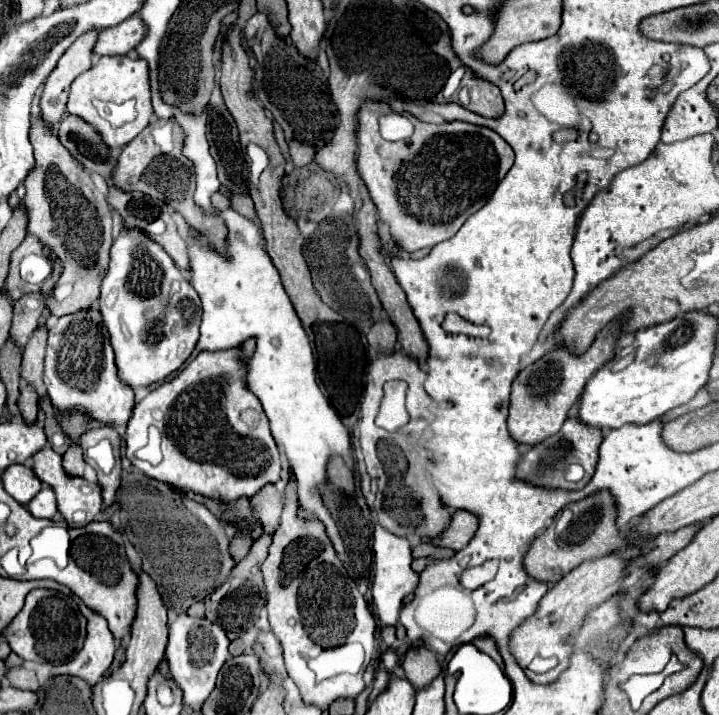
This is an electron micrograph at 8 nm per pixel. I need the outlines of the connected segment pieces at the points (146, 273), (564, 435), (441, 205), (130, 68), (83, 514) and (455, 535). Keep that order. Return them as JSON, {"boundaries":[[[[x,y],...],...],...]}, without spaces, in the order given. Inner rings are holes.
{"boundaries":[[[[121,228],[117,240],[111,246],[111,262],[107,276],[101,284],[99,310],[103,314],[103,322],[111,334],[111,344],[115,350],[115,362],[119,368],[119,376],[131,388],[149,386],[159,382],[181,368],[181,364],[193,352],[199,338],[201,324],[201,300],[195,288],[187,282],[183,272],[175,268],[175,262],[151,240],[145,232],[137,228]]],[[[571,416],[571,418],[565,420],[565,424],[561,426],[561,430],[555,436],[535,444],[529,452],[525,452],[521,456],[519,466],[517,466],[517,476],[531,482],[531,484],[547,486],[547,488],[569,488],[569,490],[583,488],[595,472],[597,452],[599,452],[601,440],[603,440],[603,432],[599,432],[599,428],[587,428],[587,424],[579,424],[579,420],[575,420],[575,416]],[[573,462],[577,462],[585,468],[585,476],[579,482],[567,482],[563,478],[565,466],[569,466]]],[[[365,100],[357,112],[357,172],[367,186],[367,192],[377,206],[377,216],[389,224],[393,240],[405,252],[415,252],[419,248],[433,248],[437,242],[443,242],[457,234],[463,222],[475,212],[481,210],[497,184],[513,166],[513,148],[491,128],[469,124],[469,122],[443,122],[429,124],[413,118],[413,134],[405,140],[383,140],[379,134],[379,112],[383,112],[385,102]]],[[[127,54],[101,56],[87,72],[83,72],[71,84],[67,112],[77,114],[89,124],[93,124],[109,148],[125,146],[155,116],[151,104],[151,82],[149,82],[147,60],[131,58]]],[[[45,446],[43,450],[39,450],[33,456],[31,468],[39,476],[39,480],[43,480],[45,484],[49,484],[55,490],[57,508],[59,508],[59,512],[63,514],[63,518],[67,520],[67,524],[71,528],[87,526],[89,522],[93,522],[101,514],[103,510],[103,490],[99,488],[99,484],[91,484],[85,478],[67,476],[67,472],[63,472],[63,466],[61,466],[61,456],[51,446]]],[[[457,510],[453,514],[449,528],[443,532],[441,540],[435,546],[463,550],[469,544],[471,536],[475,536],[475,532],[479,528],[477,524],[479,524],[479,516],[475,516],[473,512],[467,512],[467,510]]]]}

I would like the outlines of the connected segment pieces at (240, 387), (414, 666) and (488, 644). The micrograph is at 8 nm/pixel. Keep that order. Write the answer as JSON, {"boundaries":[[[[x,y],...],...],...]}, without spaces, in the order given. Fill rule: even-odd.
{"boundaries":[[[[255,340],[243,342],[239,348],[229,348],[223,352],[199,352],[187,368],[183,368],[173,380],[163,382],[157,390],[149,392],[133,410],[133,416],[127,424],[125,444],[127,444],[127,458],[133,462],[135,468],[139,468],[143,474],[161,480],[171,482],[179,492],[195,492],[205,494],[211,498],[221,498],[223,502],[233,502],[241,496],[253,496],[261,486],[269,482],[277,482],[281,478],[281,456],[275,446],[275,440],[271,436],[269,424],[261,422],[255,430],[249,430],[241,420],[241,410],[255,408],[263,410],[259,404],[259,398],[253,396],[247,388],[247,360],[251,358],[251,352],[255,352]],[[157,426],[163,434],[163,460],[153,466],[145,460],[139,460],[135,456],[135,450],[141,448],[147,440],[147,428]]],[[[427,648],[409,650],[401,662],[401,668],[405,672],[405,678],[413,684],[415,690],[427,688],[441,672],[441,666],[439,666],[435,654],[429,652]]],[[[479,636],[479,638],[475,638],[475,640],[473,640],[473,644],[475,644],[481,652],[489,654],[489,656],[491,656],[499,666],[501,666],[501,670],[503,670],[503,658],[501,658],[501,654],[499,654],[497,644],[495,644],[495,640],[493,640],[493,638],[489,638],[489,636]]]]}

